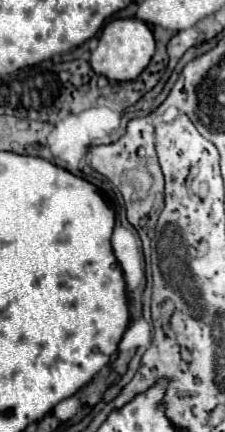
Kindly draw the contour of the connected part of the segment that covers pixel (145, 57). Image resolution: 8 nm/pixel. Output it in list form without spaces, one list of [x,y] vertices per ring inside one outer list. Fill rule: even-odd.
[[[124,18],[124,20],[112,20],[104,26],[98,38],[98,48],[92,52],[90,66],[96,74],[106,76],[108,80],[128,82],[140,76],[140,72],[150,64],[152,56],[154,56],[152,30],[138,18]]]

